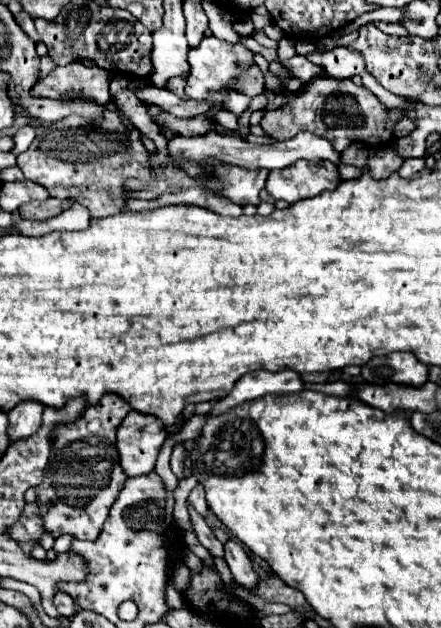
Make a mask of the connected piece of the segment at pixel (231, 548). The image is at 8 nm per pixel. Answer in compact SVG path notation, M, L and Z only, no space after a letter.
M235 540L225 542L225 560L237 584L245 584L247 588L253 588L257 584L257 574L253 572L245 550Z

